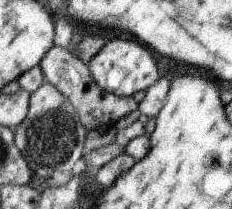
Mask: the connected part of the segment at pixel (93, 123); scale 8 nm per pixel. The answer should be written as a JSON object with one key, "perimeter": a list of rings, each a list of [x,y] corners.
{"perimeter":[[[53,45],[41,57],[38,67],[41,69],[44,82],[51,84],[61,96],[65,96],[69,100],[69,104],[75,110],[86,133],[97,130],[101,126],[107,126],[107,124],[113,125],[119,118],[127,116],[138,108],[138,103],[133,100],[133,97],[120,97],[102,91],[95,84],[88,65],[83,64],[77,55],[70,53],[65,48]]]}

